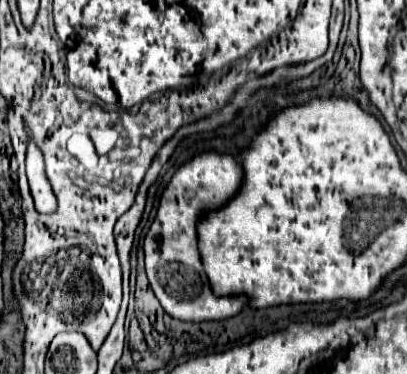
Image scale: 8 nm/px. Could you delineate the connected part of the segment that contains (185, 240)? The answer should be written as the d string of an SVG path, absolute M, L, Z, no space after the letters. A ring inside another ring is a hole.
M201 152L193 160L181 164L169 184L165 186L155 220L145 236L145 272L149 286L153 288L163 310L185 322L203 322L203 320L223 320L235 316L245 306L243 298L217 298L213 296L203 264L197 254L197 220L205 210L219 208L225 204L241 184L241 166L229 154ZM161 234L163 242L159 244L155 236Z

